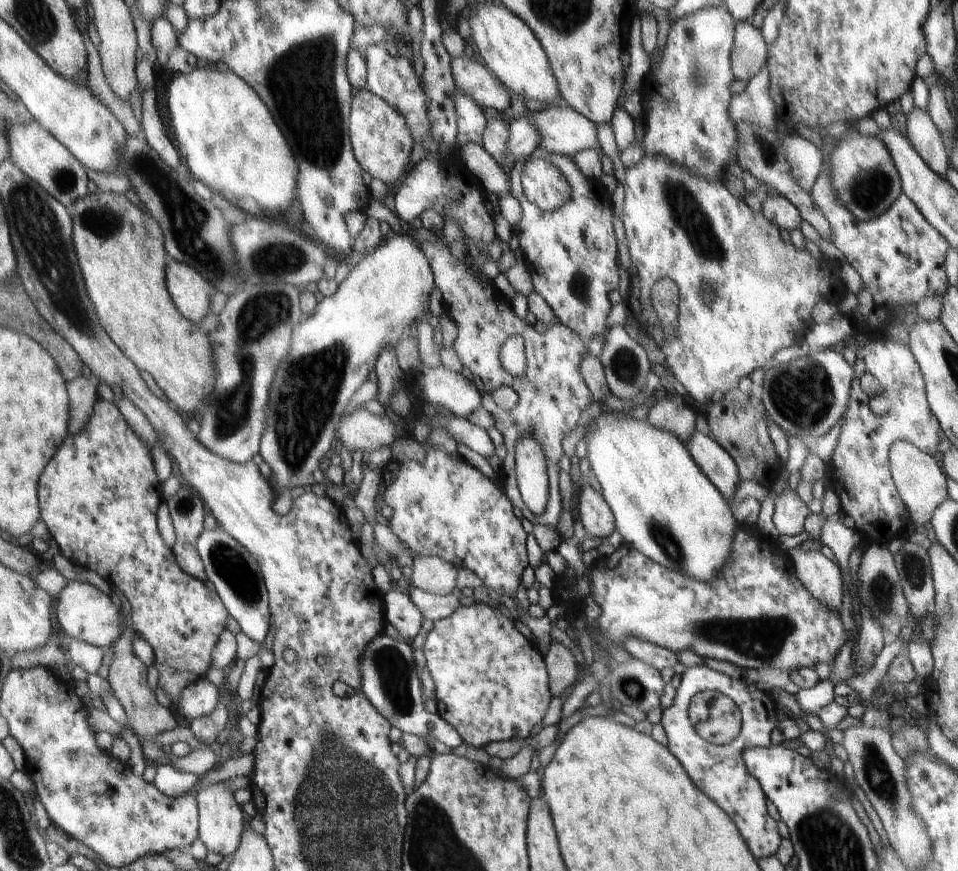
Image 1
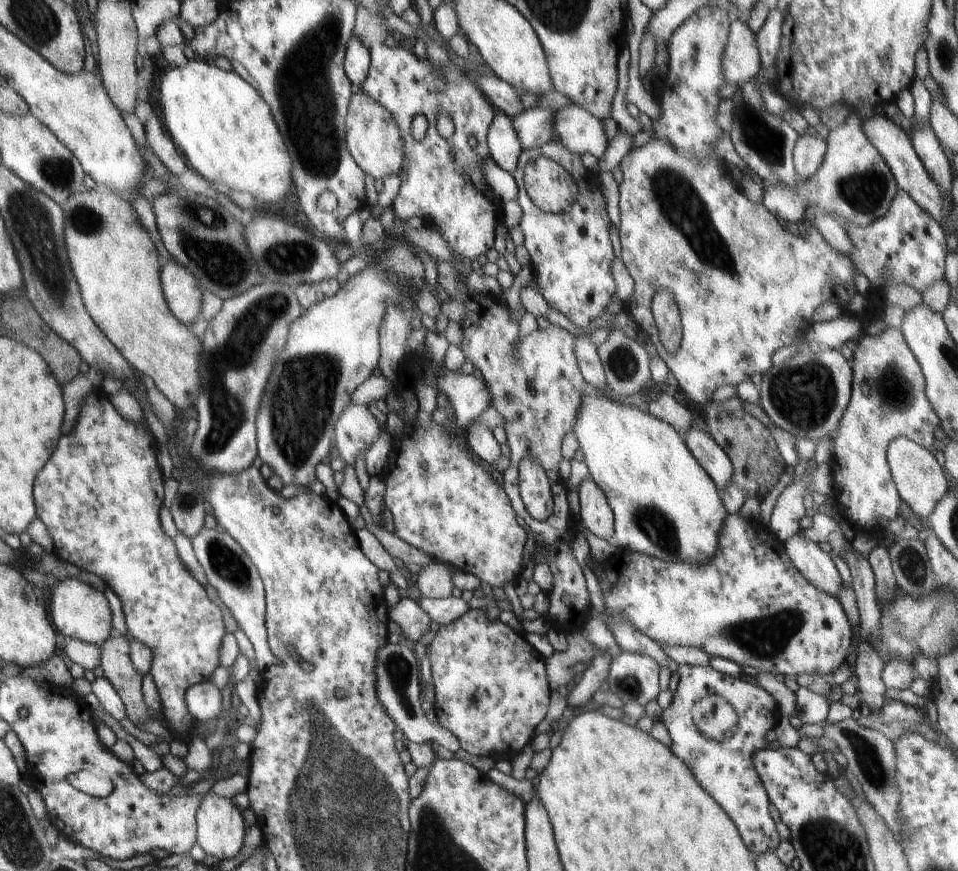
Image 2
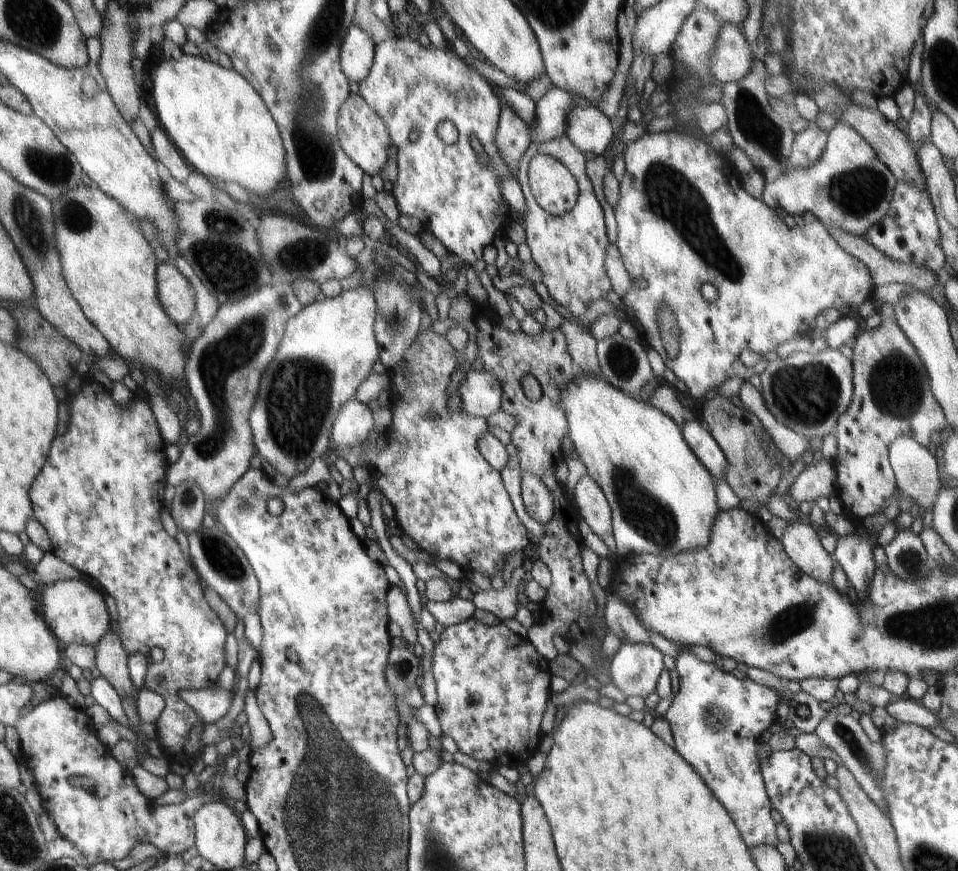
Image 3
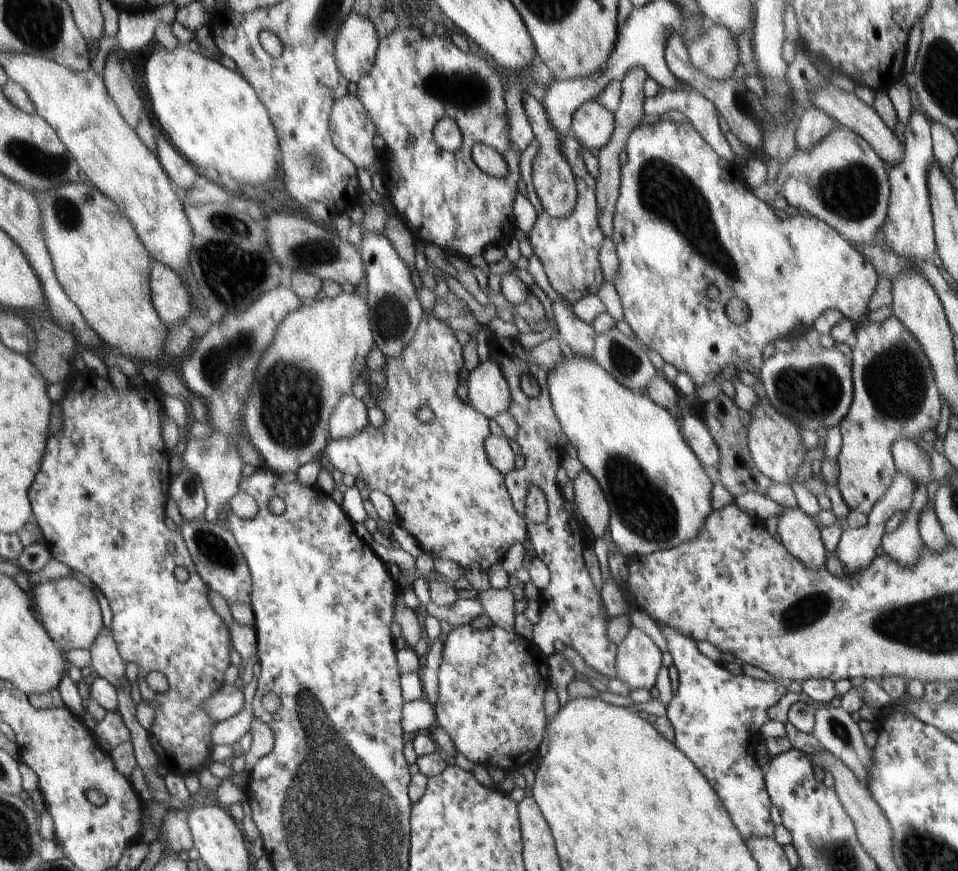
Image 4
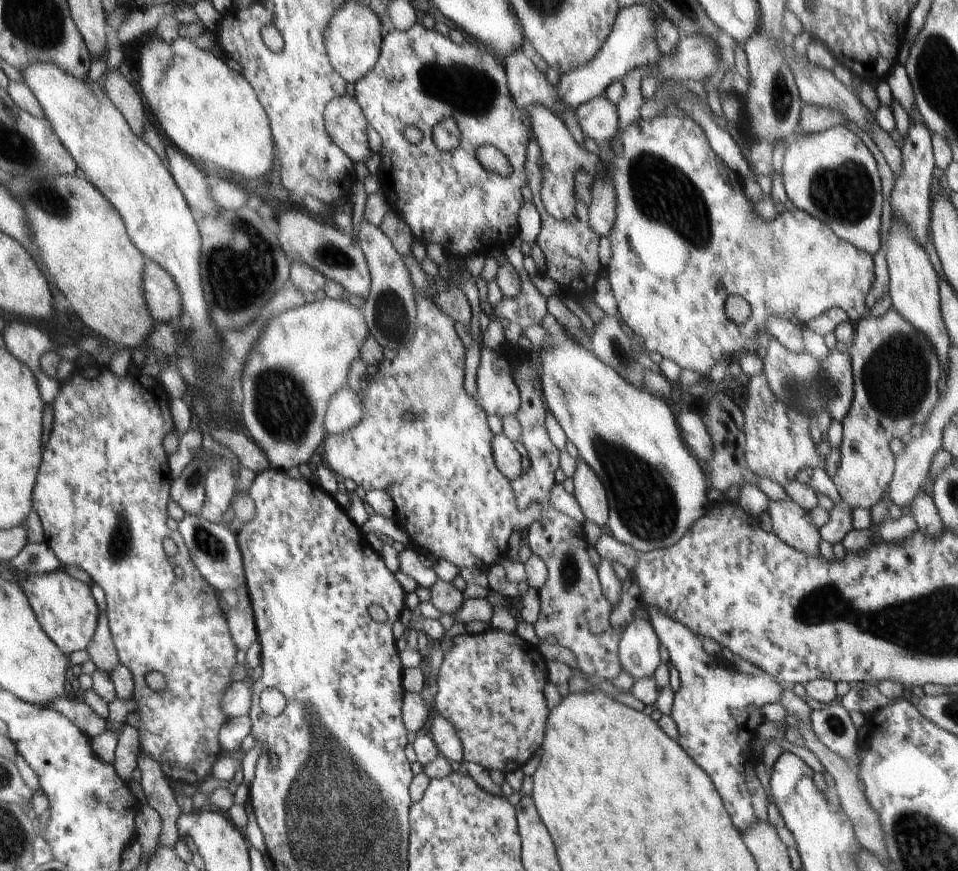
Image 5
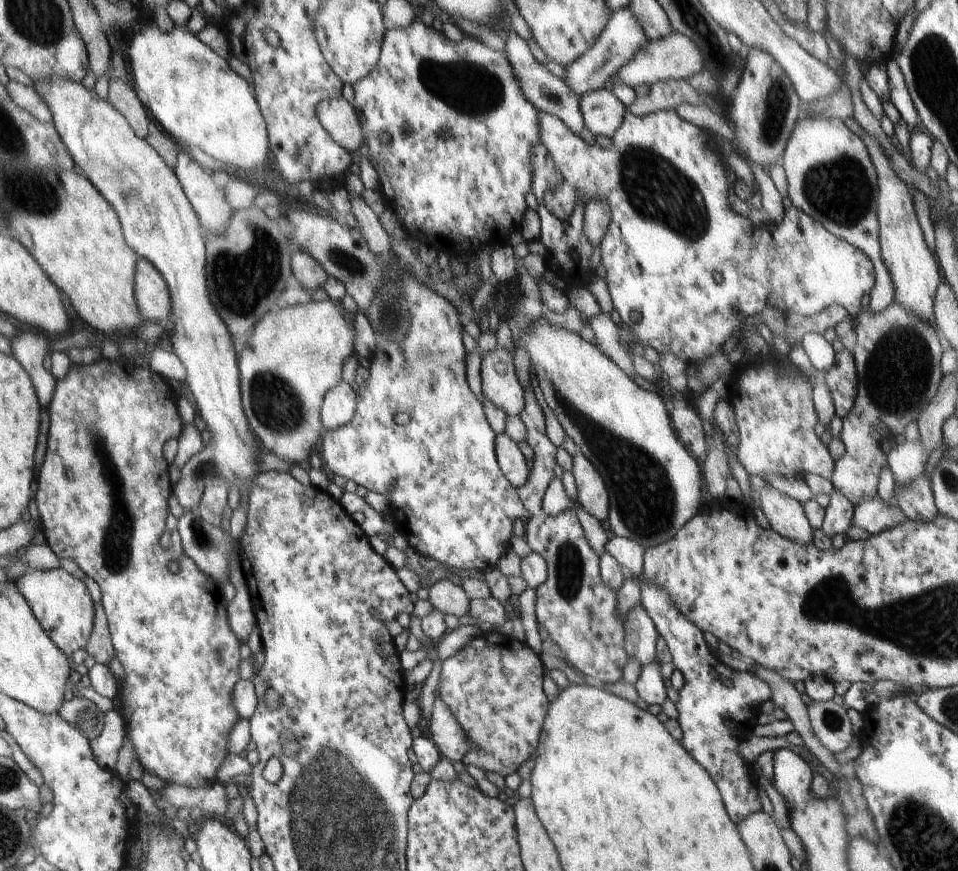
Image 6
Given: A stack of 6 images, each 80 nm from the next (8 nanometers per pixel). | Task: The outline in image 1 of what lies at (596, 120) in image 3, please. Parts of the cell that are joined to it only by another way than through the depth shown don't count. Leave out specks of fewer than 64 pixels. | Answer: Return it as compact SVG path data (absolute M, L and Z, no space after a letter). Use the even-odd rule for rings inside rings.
M550 105L542 110L528 112L527 117L539 137L538 147L542 147L549 153L556 153L567 157L578 151L594 149L596 153L601 154L601 165L604 174L614 176L611 160L601 150L597 139L598 126L590 122L583 114L576 112L570 105Z

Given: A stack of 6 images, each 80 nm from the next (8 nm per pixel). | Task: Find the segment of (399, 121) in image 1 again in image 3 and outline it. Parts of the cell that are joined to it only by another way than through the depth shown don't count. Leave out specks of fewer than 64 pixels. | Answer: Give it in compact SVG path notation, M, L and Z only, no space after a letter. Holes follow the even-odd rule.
M351 93L342 102L342 106L338 110L336 126L338 126L338 134L336 136L338 136L338 144L340 144L342 152L364 173L370 176L379 174L380 170L388 162L388 150L393 144L384 122L380 120L380 116L368 106L368 102L360 94Z

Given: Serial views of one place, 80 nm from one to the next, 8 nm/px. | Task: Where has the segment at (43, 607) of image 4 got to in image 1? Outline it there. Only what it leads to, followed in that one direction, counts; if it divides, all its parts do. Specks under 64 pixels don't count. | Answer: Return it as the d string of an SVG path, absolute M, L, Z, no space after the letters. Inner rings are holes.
M70 580L66 588L60 592L57 606L53 612L55 624L58 628L64 629L66 634L75 639L100 648L112 647L123 631L120 625L121 610L112 603L108 595L89 583Z

